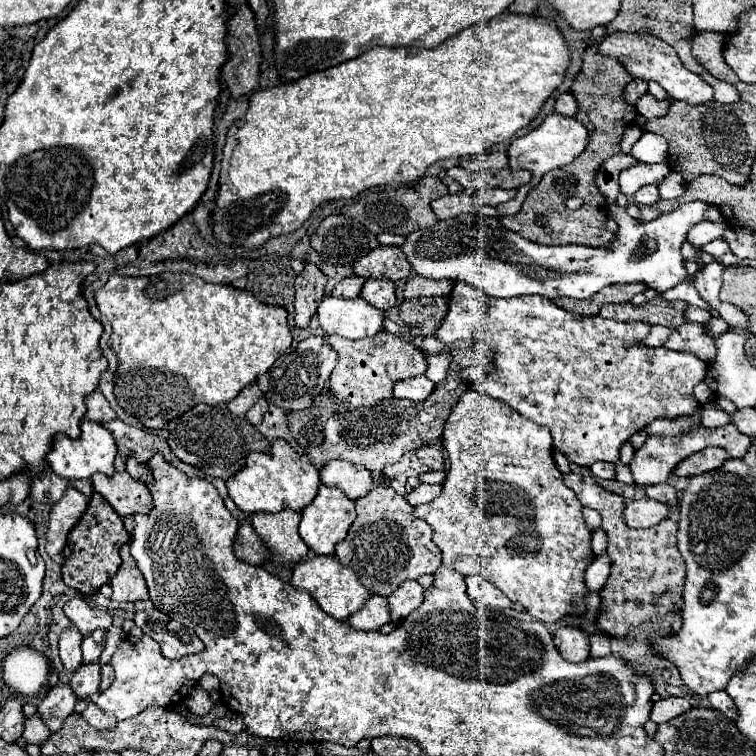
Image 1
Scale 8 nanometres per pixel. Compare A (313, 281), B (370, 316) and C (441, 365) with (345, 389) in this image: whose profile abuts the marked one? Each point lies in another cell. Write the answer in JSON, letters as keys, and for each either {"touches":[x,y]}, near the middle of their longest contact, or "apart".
{"A":"apart","B":{"touches":[354,339]},"C":{"touches":[427,363]}}

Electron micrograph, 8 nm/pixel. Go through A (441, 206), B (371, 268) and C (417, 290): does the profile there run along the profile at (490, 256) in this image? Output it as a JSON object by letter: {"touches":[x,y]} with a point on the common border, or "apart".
{"A":{"touches":[459,215]},"B":{"touches":[407,258]},"C":{"touches":[432,278]}}

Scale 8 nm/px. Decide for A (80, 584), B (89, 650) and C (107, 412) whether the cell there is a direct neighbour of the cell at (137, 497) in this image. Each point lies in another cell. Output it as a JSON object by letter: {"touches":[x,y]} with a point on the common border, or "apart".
{"A":{"touches":[109,504]},"B":"apart","C":"apart"}

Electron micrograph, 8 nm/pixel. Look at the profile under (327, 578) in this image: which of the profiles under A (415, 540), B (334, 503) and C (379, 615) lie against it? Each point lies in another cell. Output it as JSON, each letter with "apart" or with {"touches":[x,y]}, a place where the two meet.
{"A":{"touches":[354,573]},"B":{"touches":[325,555]},"C":{"touches":[358,608]}}

